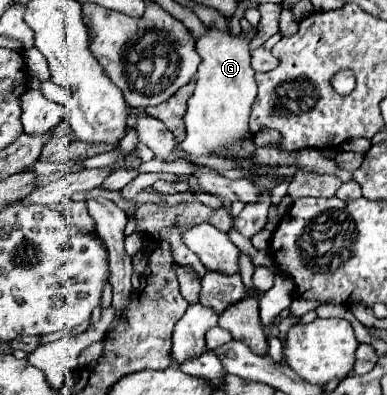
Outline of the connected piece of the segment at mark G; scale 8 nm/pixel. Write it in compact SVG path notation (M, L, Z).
M209 28L209 32L195 44L203 62L199 64L197 86L183 116L187 138L181 142L181 148L193 158L215 154L221 158L237 156L245 142L253 138L249 116L257 98L257 84L247 44L245 38L233 38L227 30L217 28Z

